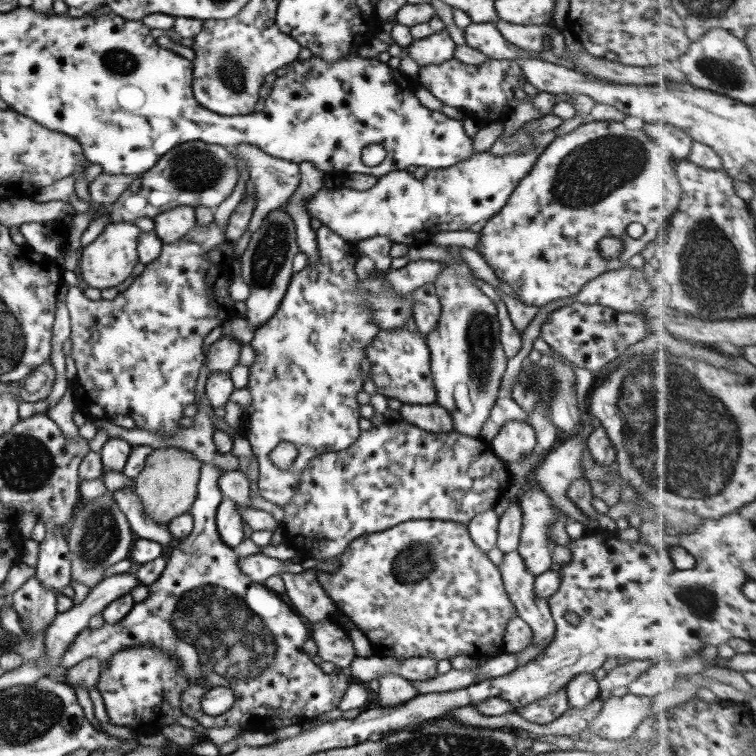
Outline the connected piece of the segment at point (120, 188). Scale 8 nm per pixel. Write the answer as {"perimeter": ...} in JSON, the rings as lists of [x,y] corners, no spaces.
{"perimeter":[[[103,172],[89,183],[90,198],[94,202],[104,204],[104,206],[112,206],[136,177],[138,176],[112,175]]]}

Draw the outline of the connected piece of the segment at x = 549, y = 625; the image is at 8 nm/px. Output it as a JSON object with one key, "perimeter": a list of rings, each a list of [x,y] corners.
{"perimeter":[[[517,550],[504,554],[503,561],[498,566],[501,572],[504,588],[517,610],[517,615],[525,620],[532,629],[533,644],[550,644],[555,639],[555,620],[551,615],[549,602],[546,598],[538,598],[534,592],[534,576],[525,565]]]}

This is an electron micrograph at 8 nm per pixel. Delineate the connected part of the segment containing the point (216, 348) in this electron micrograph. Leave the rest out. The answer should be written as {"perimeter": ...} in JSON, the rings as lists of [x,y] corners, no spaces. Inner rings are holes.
{"perimeter":[[[230,335],[213,342],[206,356],[208,375],[214,371],[229,373],[239,366],[241,345],[242,343]]]}

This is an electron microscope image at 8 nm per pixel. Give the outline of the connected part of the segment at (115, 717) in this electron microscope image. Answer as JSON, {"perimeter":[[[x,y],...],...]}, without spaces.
{"perimeter":[[[141,644],[141,646],[119,650],[105,664],[105,668],[101,669],[101,677],[96,688],[104,700],[110,723],[123,725],[138,733],[155,735],[161,733],[165,727],[178,724],[178,718],[182,716],[180,695],[188,688],[189,683],[190,681],[183,676],[179,662],[175,658],[171,658],[163,650]]]}

